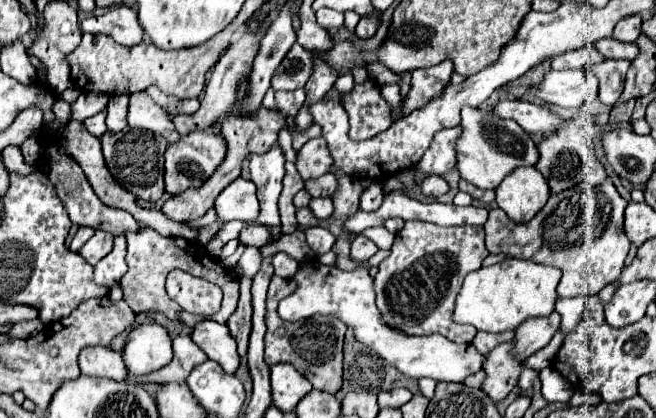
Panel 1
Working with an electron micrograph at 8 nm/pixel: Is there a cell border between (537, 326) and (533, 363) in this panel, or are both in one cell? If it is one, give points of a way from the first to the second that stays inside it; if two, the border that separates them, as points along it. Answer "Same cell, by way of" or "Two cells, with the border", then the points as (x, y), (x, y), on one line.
Two cells, with the border (523, 362), (540, 349), (546, 347), (552, 340), (555, 332), (561, 328)

